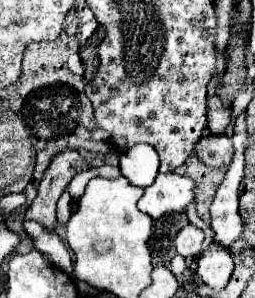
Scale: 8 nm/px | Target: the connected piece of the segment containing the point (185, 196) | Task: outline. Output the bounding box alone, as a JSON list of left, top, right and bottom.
[139,172,195,220]

